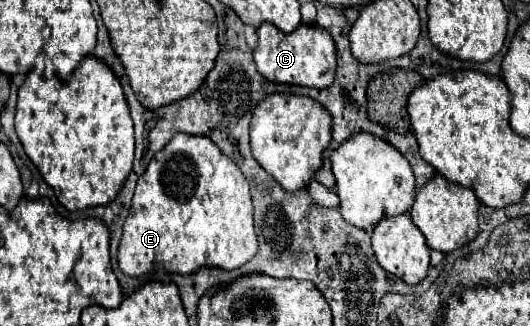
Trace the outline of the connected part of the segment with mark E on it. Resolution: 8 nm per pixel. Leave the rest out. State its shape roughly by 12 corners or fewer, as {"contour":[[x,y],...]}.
{"contour":[[177,133],[137,181],[119,269],[253,259],[249,183]]}

